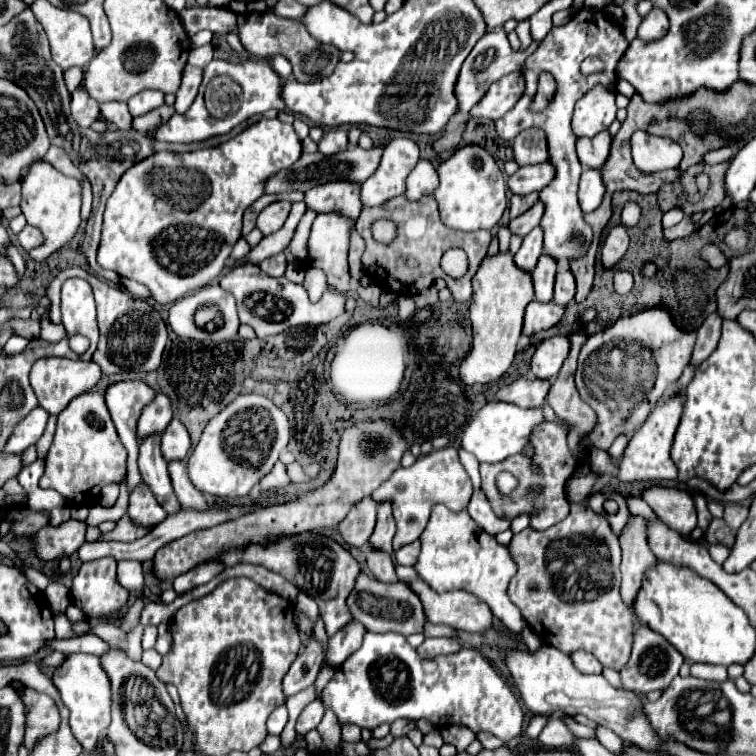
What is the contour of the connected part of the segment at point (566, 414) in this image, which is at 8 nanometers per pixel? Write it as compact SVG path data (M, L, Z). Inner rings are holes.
M574 333L570 337L570 355L566 357L554 385L548 391L546 403L556 411L556 415L564 421L568 421L572 427L580 427L580 435L588 433L590 427L596 423L594 411L580 399L576 385L574 385L574 371L576 371L576 361L582 343L586 341L586 335Z

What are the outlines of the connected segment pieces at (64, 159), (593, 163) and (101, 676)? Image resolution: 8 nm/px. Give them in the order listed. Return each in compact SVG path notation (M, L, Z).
M50 147L50 149L48 149L48 153L42 157L42 161L48 161L52 167L60 169L64 175L78 179L78 183L82 183L82 181L84 181L82 173L72 165L72 161L68 159L68 155L66 155L64 151L60 151L58 147Z
M602 131L592 139L578 139L576 153L580 163L588 169L600 169L610 153L610 141L612 137L608 135L608 131Z
M84 653L68 655L64 665L54 671L52 681L60 691L64 705L70 709L70 727L74 737L80 741L84 749L92 749L110 725L110 705L112 705L110 679L106 671L100 667L100 657Z

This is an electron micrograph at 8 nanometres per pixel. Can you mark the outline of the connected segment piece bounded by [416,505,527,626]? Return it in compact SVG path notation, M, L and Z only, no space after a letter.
M444 505L432 507L428 527L420 535L422 551L416 563L420 577L436 591L466 589L480 597L504 624L525 624L520 610L511 603L506 593L508 581L516 573L516 563L508 555L508 547L500 545L492 535L474 527L474 519L468 511L454 513Z

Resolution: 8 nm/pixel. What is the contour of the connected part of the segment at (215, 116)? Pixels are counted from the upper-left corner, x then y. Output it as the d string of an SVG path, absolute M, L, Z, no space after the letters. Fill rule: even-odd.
M250 57L242 63L214 59L204 69L204 81L192 107L182 115L174 113L166 123L158 125L150 137L168 143L192 143L214 135L224 135L256 113L264 113L268 109L284 109L284 103L280 103L280 83L280 77L270 69L266 59Z

